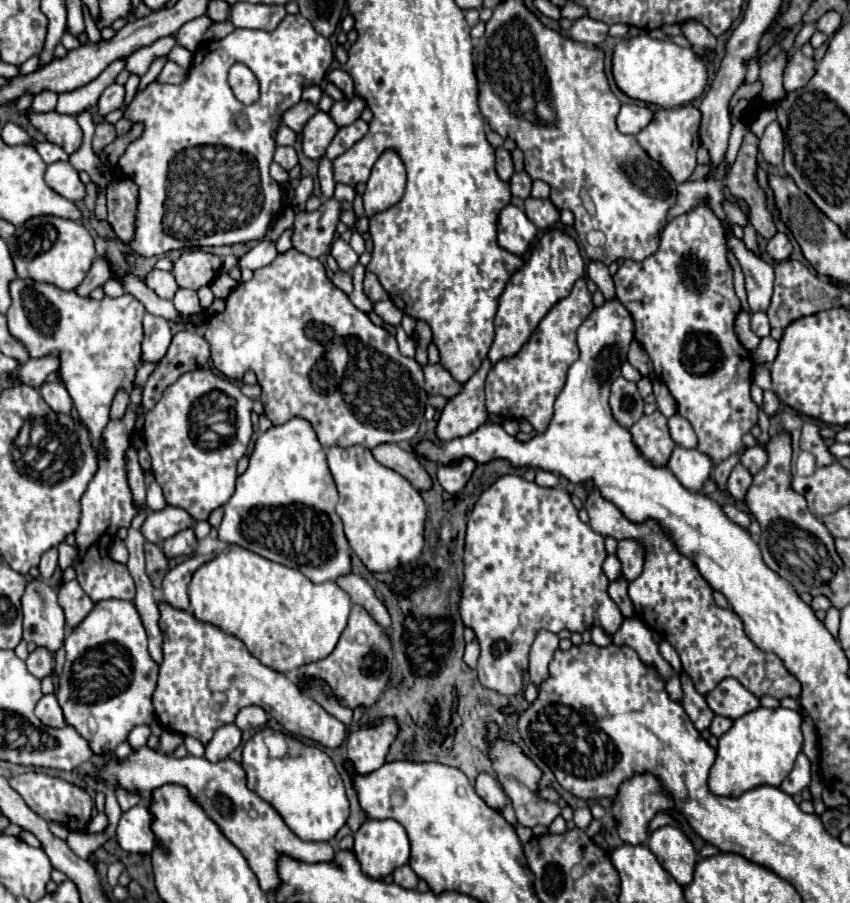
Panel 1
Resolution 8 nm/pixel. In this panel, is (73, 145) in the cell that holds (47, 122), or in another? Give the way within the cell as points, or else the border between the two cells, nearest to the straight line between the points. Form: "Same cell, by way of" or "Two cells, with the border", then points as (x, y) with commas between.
Same cell, by way of (71, 134)

